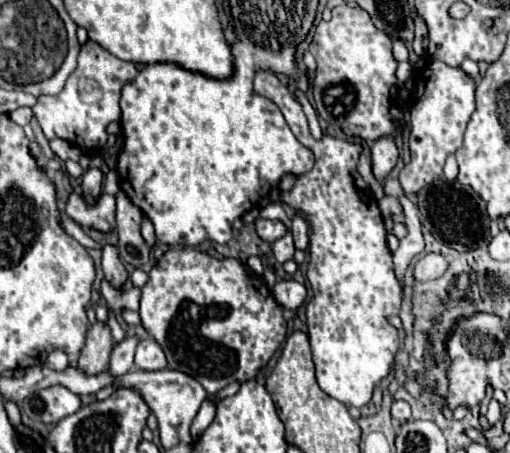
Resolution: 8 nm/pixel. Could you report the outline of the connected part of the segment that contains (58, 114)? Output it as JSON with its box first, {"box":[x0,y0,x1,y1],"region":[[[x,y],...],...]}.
{"box":[32,41,138,149],"region":[[[86,41],[80,49],[80,55],[78,55],[78,67],[76,71],[68,77],[66,81],[66,87],[58,93],[58,95],[44,95],[44,97],[38,97],[38,103],[32,107],[44,135],[48,139],[54,139],[54,137],[60,137],[80,149],[102,149],[106,145],[106,127],[112,123],[112,121],[120,121],[120,93],[122,93],[122,87],[126,83],[132,83],[134,77],[138,75],[138,69],[134,63],[130,61],[122,61],[118,57],[114,57],[112,53],[108,53],[104,47],[100,47],[98,43],[94,41]]]}

